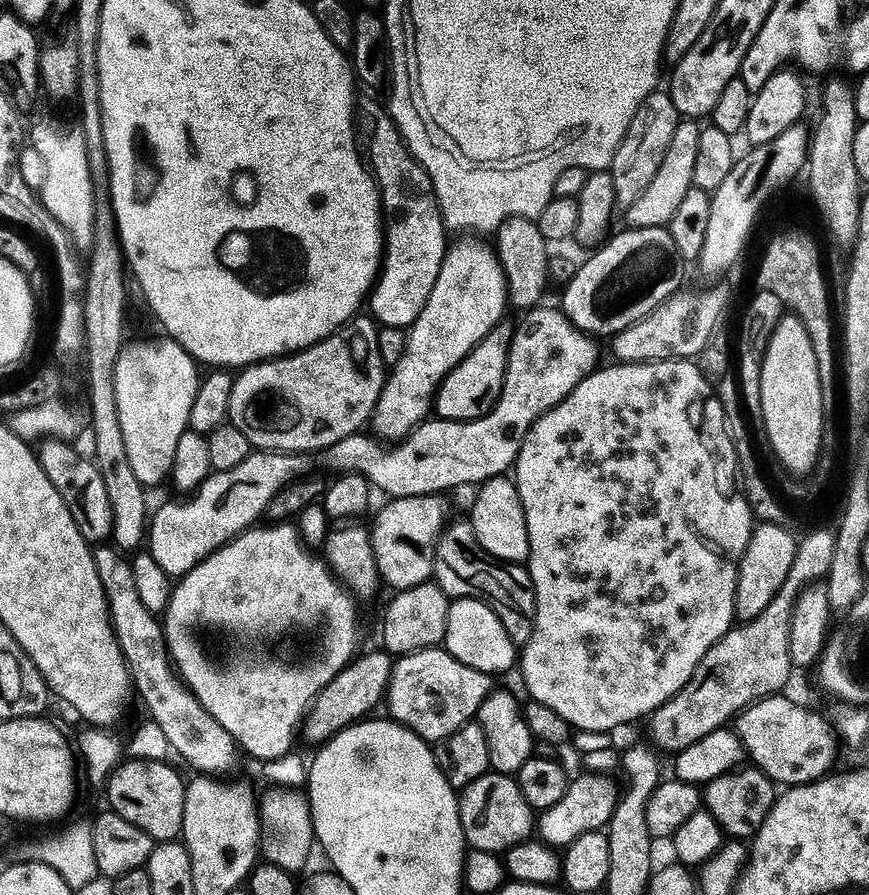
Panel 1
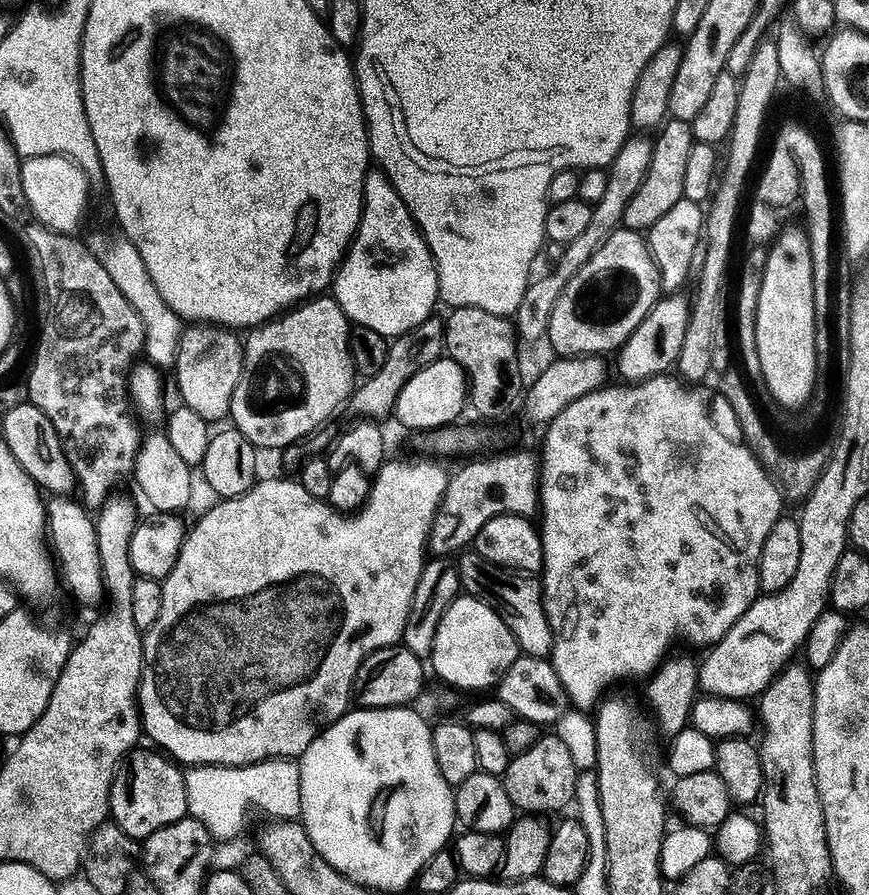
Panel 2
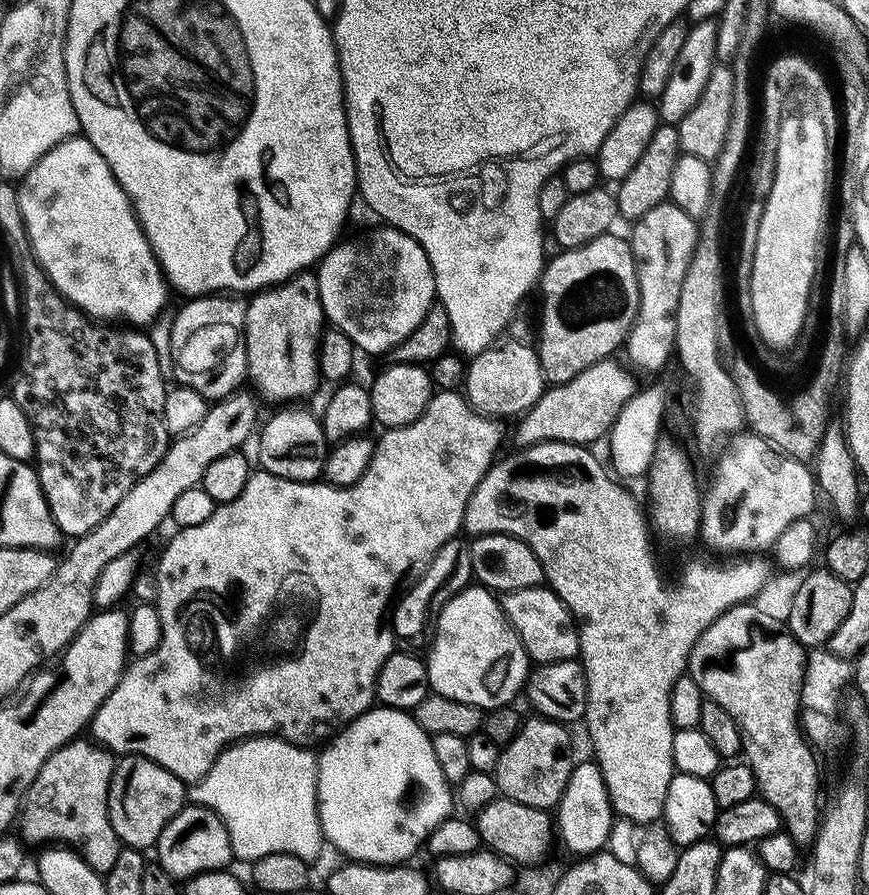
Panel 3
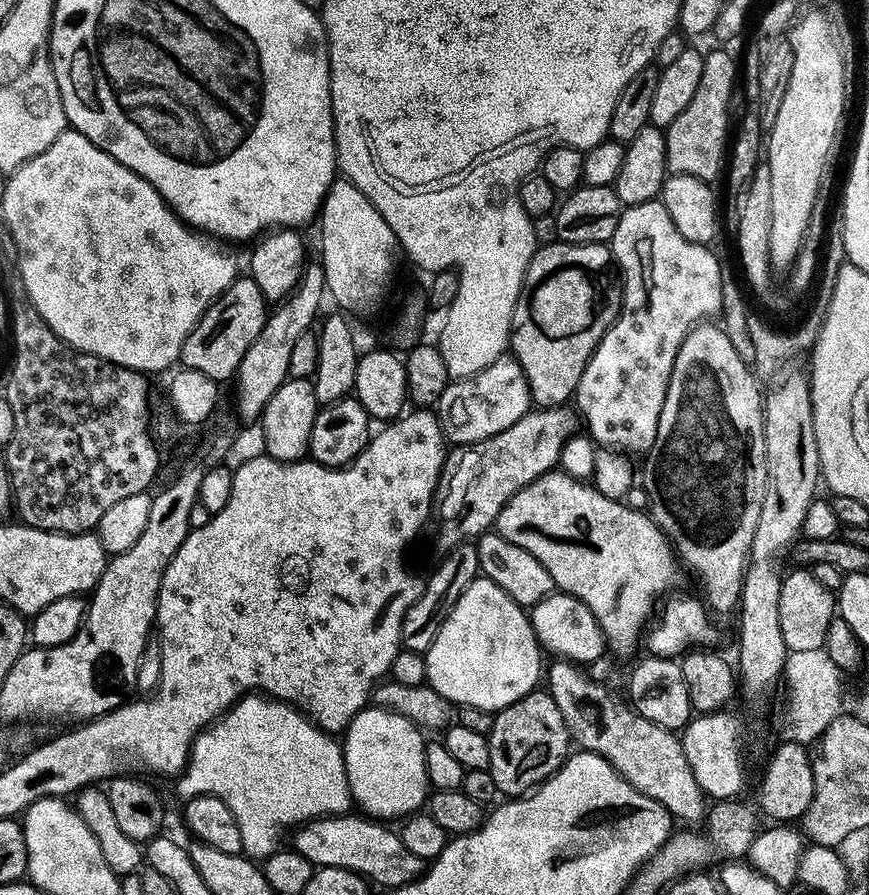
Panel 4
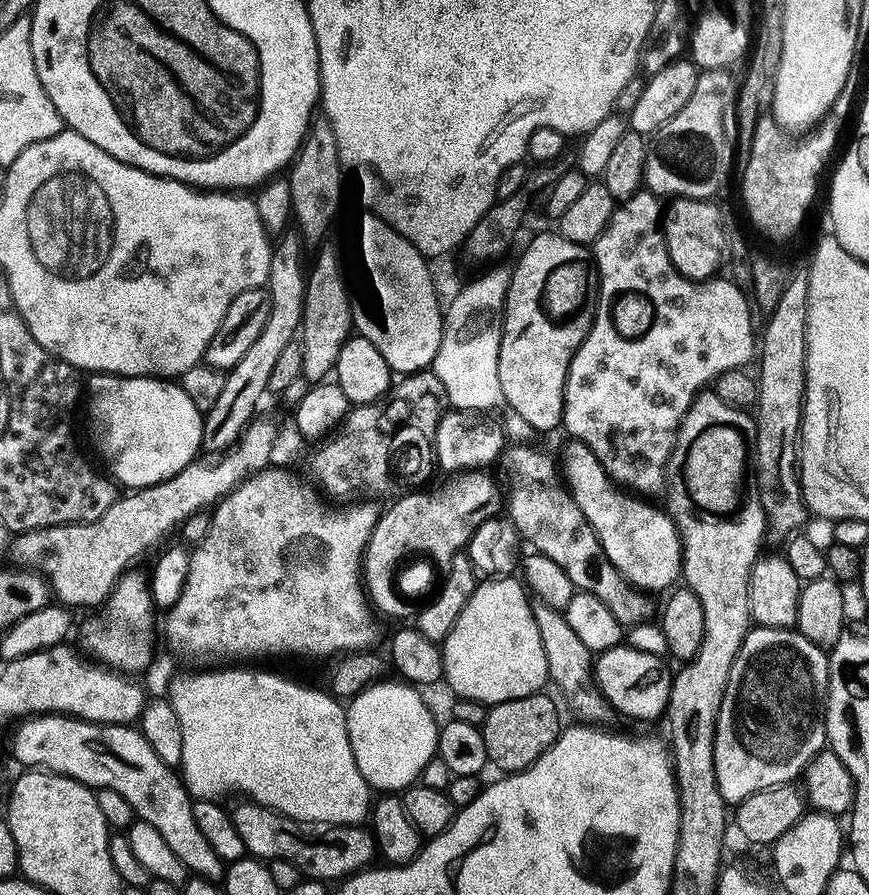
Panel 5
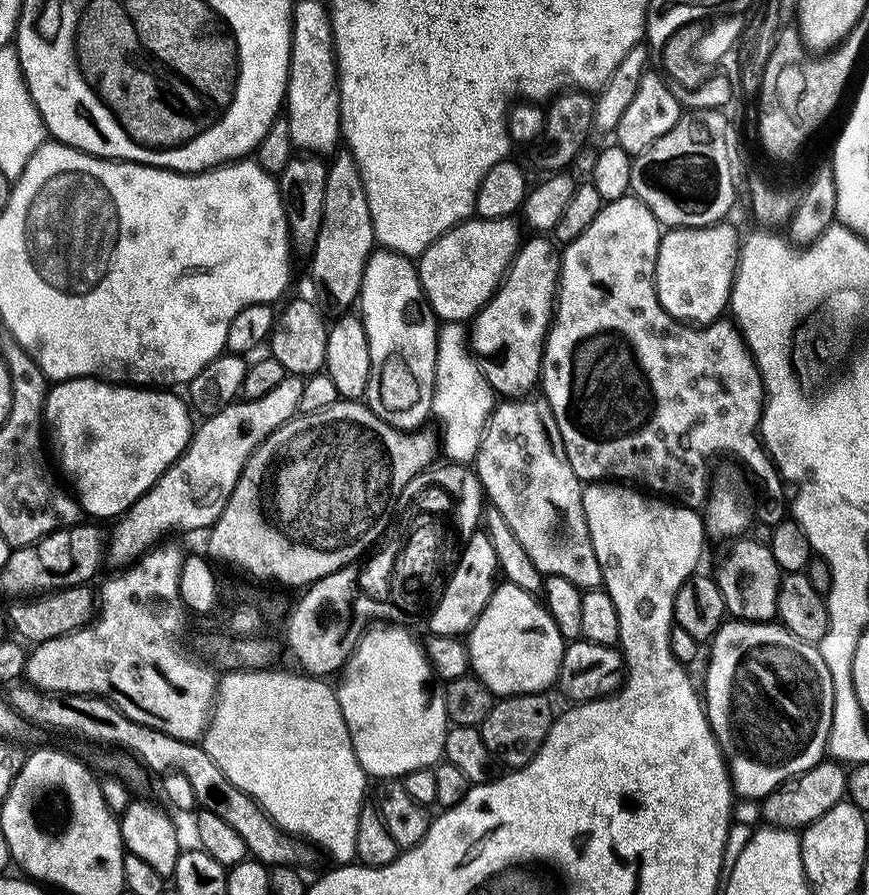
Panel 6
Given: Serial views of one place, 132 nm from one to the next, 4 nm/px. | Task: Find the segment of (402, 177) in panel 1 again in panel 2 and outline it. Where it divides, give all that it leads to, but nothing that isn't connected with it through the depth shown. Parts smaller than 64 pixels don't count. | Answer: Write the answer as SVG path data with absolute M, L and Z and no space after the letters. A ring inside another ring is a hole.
M369 171L368 177L364 179L364 213L356 237L348 248L348 255L336 272L334 298L355 327L374 330L374 334L385 338L399 338L415 331L434 316L436 304L441 303L440 275L434 254L406 202L383 171Z

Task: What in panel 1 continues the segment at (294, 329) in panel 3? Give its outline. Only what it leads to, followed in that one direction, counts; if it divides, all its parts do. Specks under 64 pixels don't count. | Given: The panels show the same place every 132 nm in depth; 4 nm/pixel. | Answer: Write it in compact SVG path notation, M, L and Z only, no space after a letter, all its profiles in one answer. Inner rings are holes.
M361 314L330 338L301 352L280 356L243 369L232 381L229 423L240 430L257 451L315 454L357 435L371 421L384 390L386 365L378 350L380 328L371 315Z

